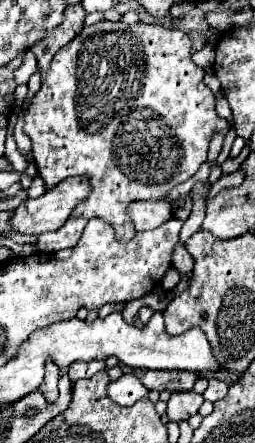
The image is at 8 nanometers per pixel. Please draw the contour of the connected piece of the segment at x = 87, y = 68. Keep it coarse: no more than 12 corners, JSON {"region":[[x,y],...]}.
{"region":[[84,27],[42,71],[22,131],[48,189],[132,239],[134,201],[206,161],[214,111],[190,37]]}

